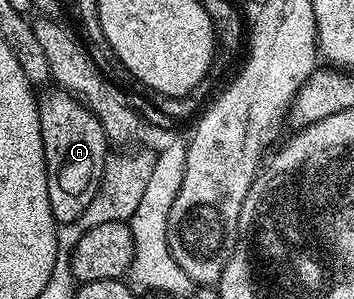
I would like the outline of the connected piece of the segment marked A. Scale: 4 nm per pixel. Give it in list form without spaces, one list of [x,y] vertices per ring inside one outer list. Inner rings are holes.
[[[52,90],[38,98],[37,112],[47,165],[47,201],[51,201],[54,223],[61,224],[83,217],[83,211],[95,199],[111,144],[89,107],[68,91]]]

